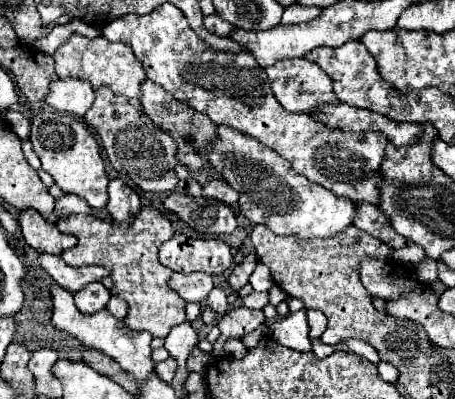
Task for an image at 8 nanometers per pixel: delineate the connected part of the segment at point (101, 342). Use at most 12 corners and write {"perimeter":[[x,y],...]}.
{"perimeter":[[50,287],[52,323],[116,359],[140,383],[154,371],[152,335],[102,309],[82,315]]}

